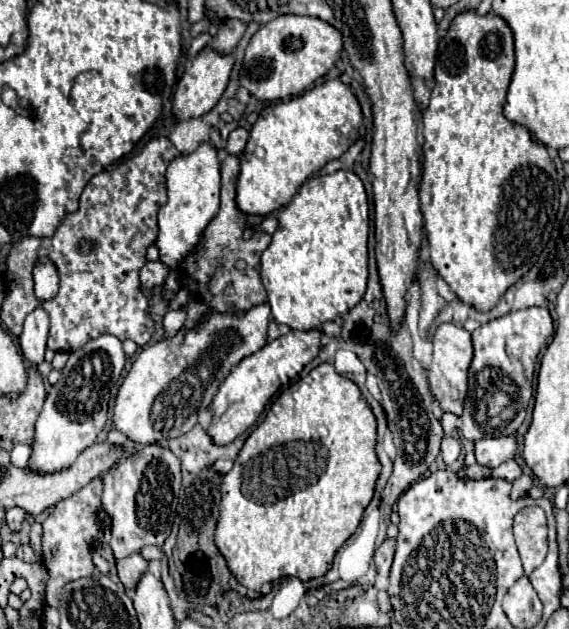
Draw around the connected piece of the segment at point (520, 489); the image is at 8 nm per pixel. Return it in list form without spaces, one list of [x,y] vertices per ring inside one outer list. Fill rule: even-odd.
[[[523,474],[519,479],[513,482],[510,498],[517,500],[527,495],[534,484],[534,477],[531,474]]]

